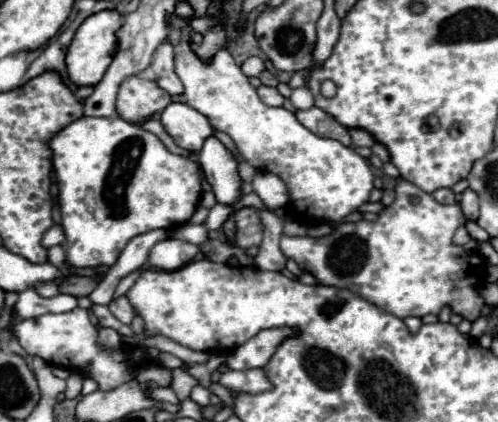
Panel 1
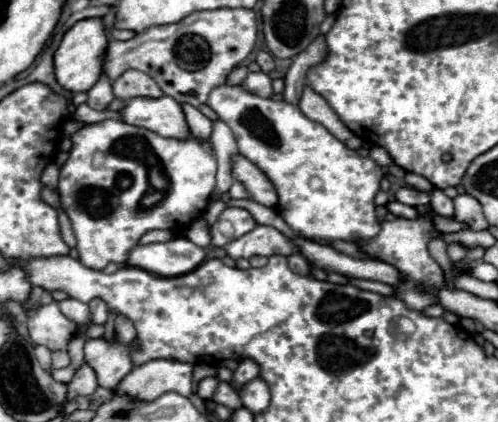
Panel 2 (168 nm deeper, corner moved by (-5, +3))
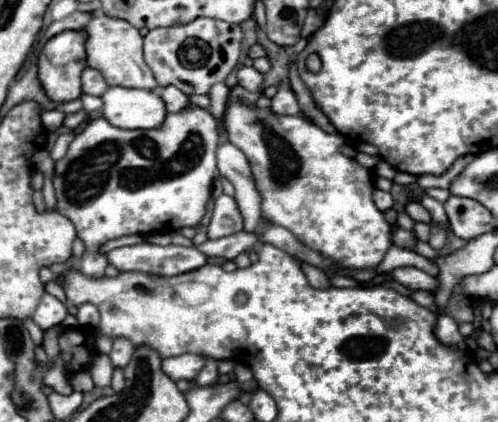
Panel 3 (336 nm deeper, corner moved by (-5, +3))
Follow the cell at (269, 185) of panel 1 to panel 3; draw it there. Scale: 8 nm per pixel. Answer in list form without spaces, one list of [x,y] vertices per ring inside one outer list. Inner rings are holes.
[[[231,142],[217,148],[217,170],[235,186],[235,200],[245,218],[245,230],[253,230],[261,222],[261,194],[255,188],[251,166],[239,148]]]

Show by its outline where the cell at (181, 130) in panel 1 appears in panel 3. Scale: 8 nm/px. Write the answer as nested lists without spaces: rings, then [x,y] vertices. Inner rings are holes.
[[[109,88],[103,94],[103,116],[117,128],[155,130],[163,126],[167,108],[157,92]]]

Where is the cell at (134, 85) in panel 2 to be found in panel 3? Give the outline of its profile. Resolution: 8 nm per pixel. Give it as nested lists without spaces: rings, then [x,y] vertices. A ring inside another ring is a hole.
[[[95,16],[85,28],[87,32],[87,64],[91,68],[97,68],[105,80],[107,86],[123,86],[123,88],[143,88],[143,90],[155,90],[157,80],[153,78],[149,66],[143,62],[143,36],[139,34],[137,28],[127,24],[125,20],[115,20],[109,16]]]

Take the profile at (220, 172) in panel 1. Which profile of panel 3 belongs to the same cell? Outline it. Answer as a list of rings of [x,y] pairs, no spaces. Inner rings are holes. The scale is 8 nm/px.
[[[175,86],[163,88],[161,92],[163,92],[163,100],[165,100],[165,104],[167,104],[167,110],[169,110],[171,114],[177,114],[177,112],[181,112],[181,110],[185,110],[185,108],[191,106],[189,98],[187,98],[183,92],[179,92],[179,88],[175,88]]]

